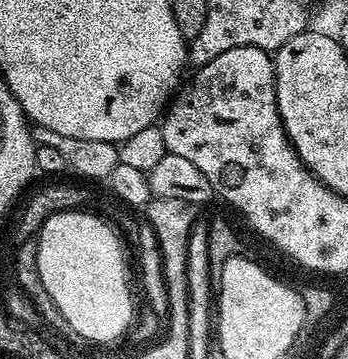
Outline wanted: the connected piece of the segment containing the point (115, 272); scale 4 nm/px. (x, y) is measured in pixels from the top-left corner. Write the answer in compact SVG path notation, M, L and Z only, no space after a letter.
M83 209L64 210L50 215L38 233L38 272L50 300L58 308L60 316L66 318L79 335L111 336L124 327L124 321L134 313L132 290L128 287L128 266L124 263L124 250L120 238L96 214L84 214Z

